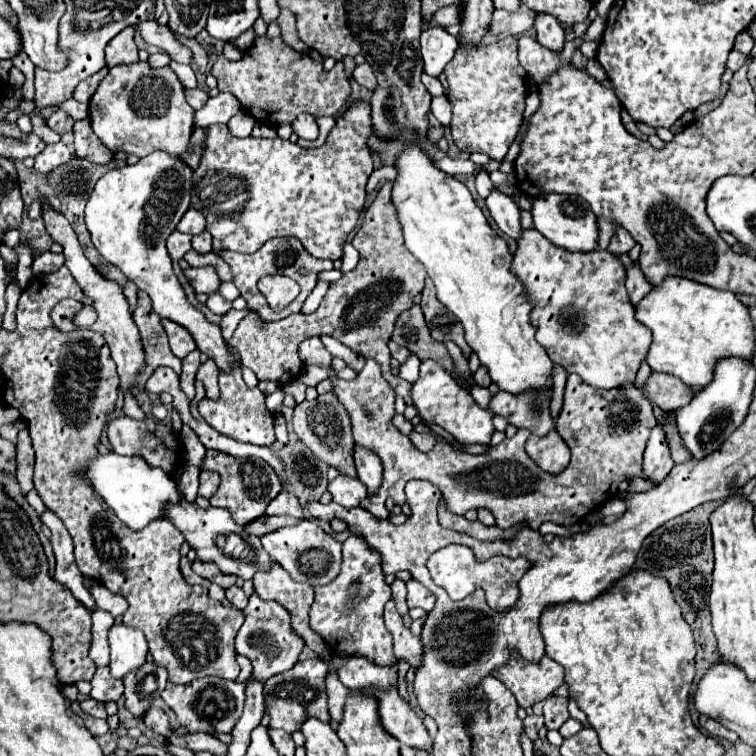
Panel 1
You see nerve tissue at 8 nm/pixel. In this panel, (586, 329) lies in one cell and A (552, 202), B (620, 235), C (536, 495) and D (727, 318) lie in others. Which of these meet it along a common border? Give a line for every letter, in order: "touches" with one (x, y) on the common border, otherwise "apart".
A: touches (558, 245)
B: touches (613, 252)
C: touches (597, 386)
D: touches (647, 327)

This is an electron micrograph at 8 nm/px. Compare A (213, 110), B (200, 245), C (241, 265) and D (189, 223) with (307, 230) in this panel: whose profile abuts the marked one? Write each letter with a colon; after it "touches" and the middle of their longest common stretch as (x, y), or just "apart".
A: touches (216, 123)
B: touches (213, 237)
C: touches (273, 238)
D: touches (201, 212)

